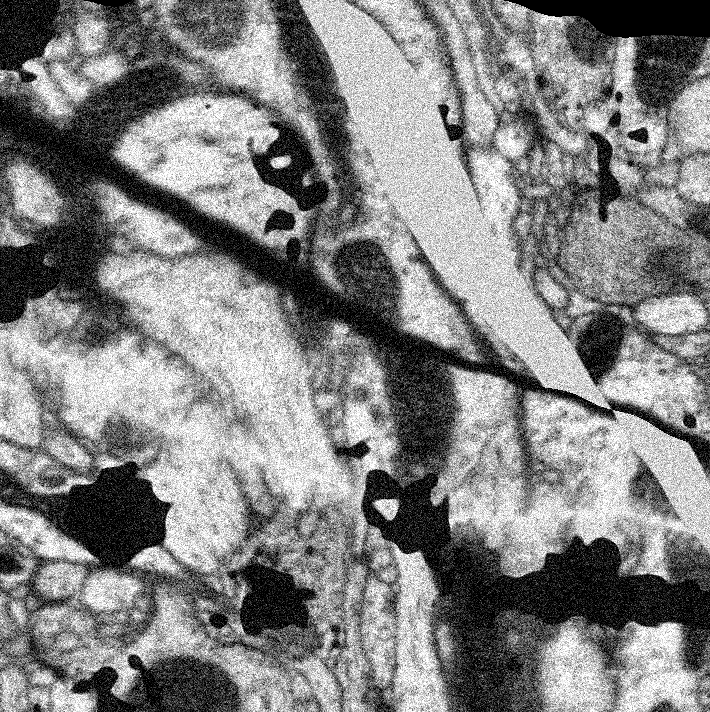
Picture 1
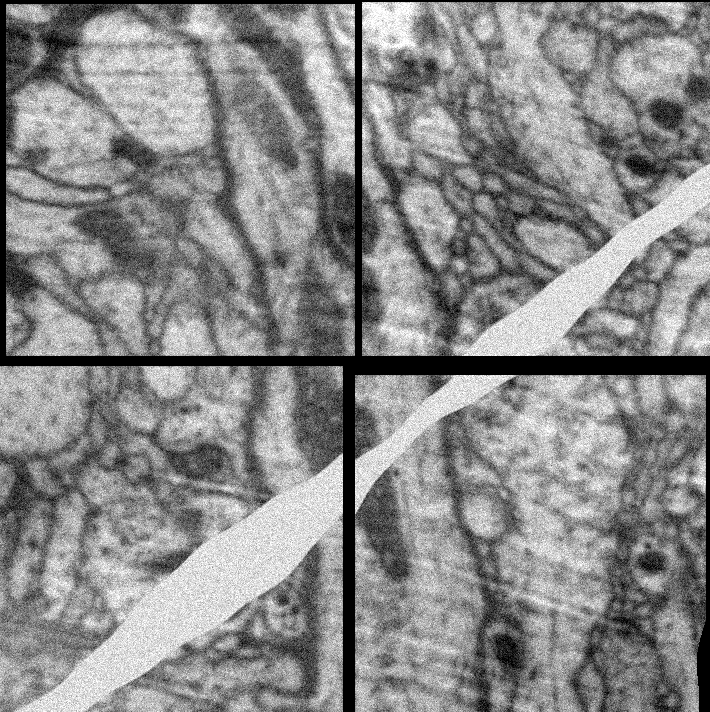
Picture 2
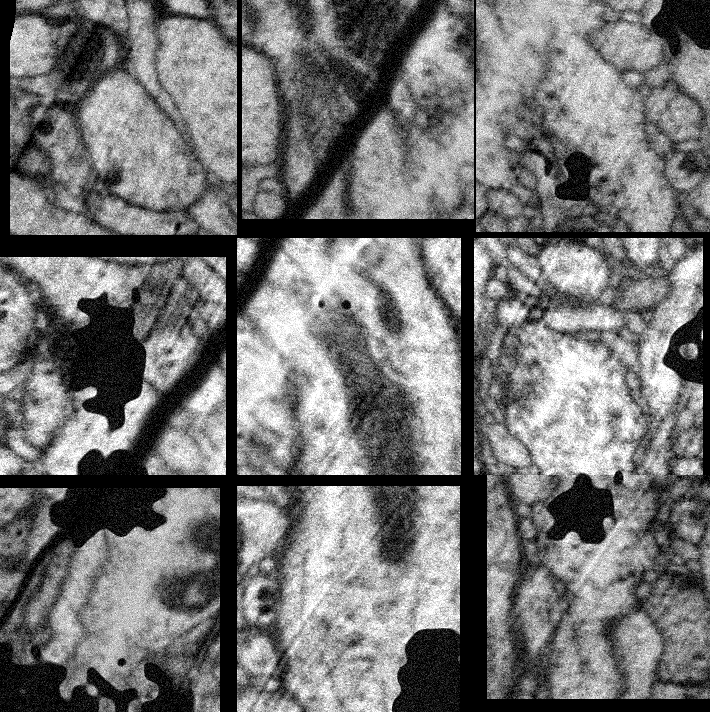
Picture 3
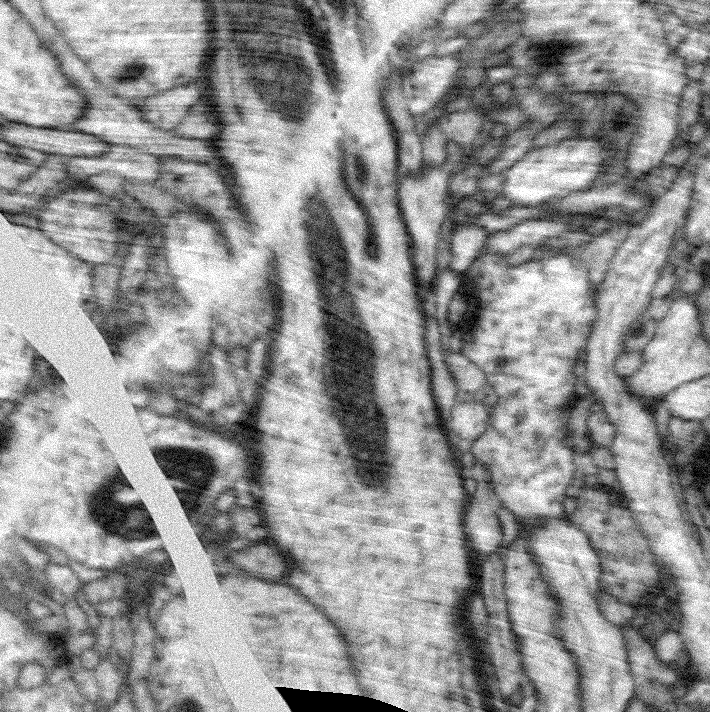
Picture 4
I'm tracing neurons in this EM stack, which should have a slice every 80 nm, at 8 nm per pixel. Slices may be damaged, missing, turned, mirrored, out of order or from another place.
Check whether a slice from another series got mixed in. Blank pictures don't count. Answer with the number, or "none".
none

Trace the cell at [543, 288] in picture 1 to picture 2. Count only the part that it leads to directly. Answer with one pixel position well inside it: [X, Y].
[482, 262]

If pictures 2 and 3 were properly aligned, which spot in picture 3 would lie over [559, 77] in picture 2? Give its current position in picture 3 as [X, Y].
[622, 82]

